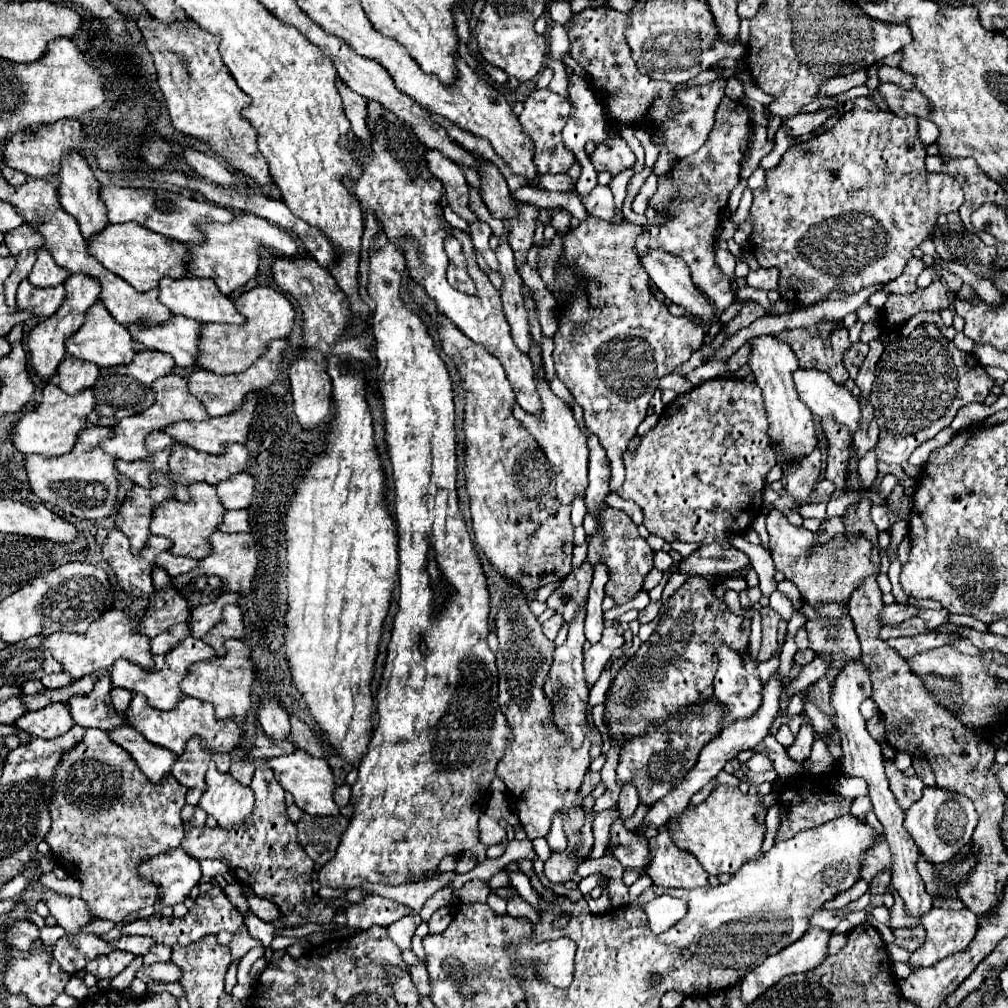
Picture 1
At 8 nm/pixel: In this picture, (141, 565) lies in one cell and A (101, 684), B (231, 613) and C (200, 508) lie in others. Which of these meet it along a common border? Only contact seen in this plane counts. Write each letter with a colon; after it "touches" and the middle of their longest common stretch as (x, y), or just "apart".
A: apart
B: apart
C: touches (166, 538)

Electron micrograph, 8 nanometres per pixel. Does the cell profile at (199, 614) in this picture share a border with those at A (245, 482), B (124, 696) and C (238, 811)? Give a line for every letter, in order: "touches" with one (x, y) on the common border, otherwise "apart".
A: apart
B: apart
C: apart

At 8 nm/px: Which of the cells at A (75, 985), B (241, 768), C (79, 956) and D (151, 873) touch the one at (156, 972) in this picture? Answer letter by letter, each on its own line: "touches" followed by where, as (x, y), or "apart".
A: apart
B: apart
C: apart
D: apart

